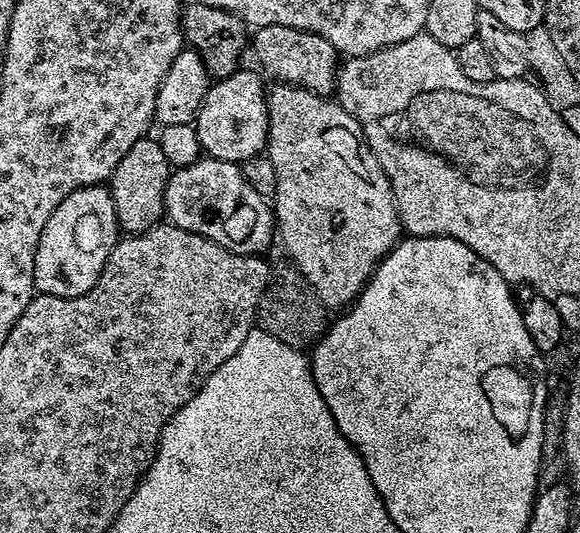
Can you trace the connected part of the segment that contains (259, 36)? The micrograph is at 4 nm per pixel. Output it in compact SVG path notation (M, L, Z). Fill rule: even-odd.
M268 25L257 29L251 37L251 53L257 56L260 68L266 74L270 73L277 83L297 85L312 93L329 95L334 92L337 83L337 71L339 68L339 54L337 49L327 39L323 39L314 33L299 31L295 27L283 27L282 25Z

